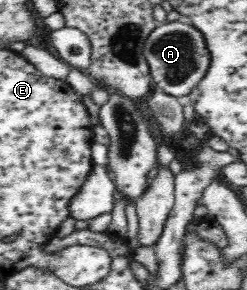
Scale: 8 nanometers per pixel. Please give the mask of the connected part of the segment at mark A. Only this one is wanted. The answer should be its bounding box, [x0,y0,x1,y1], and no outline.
[143,20,210,98]

